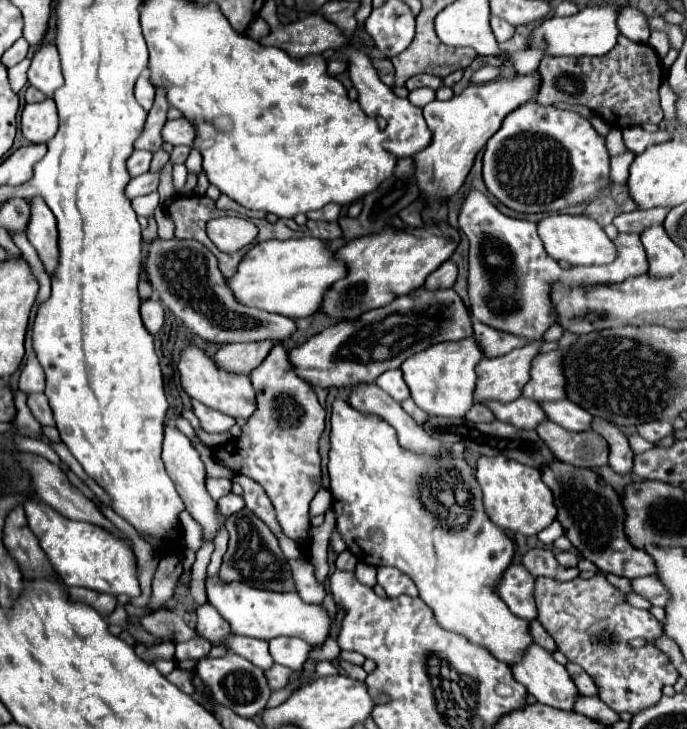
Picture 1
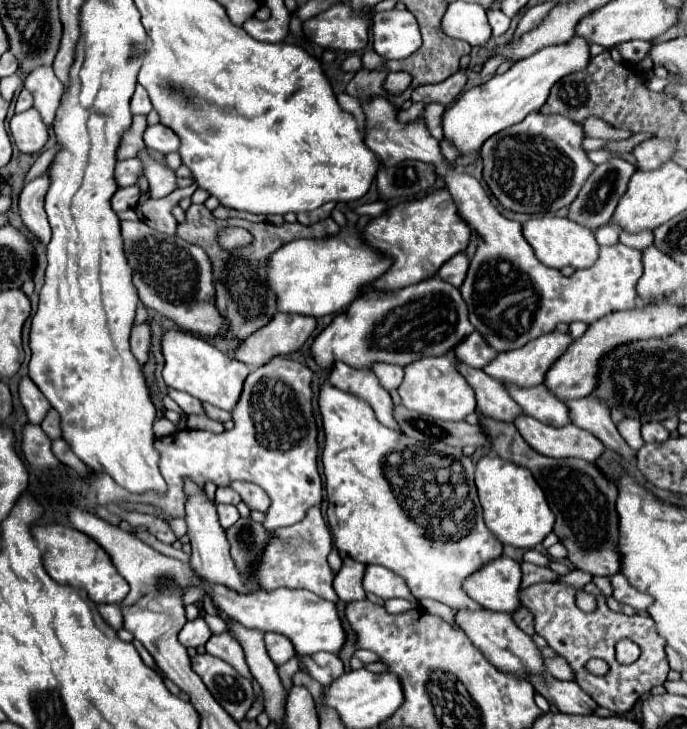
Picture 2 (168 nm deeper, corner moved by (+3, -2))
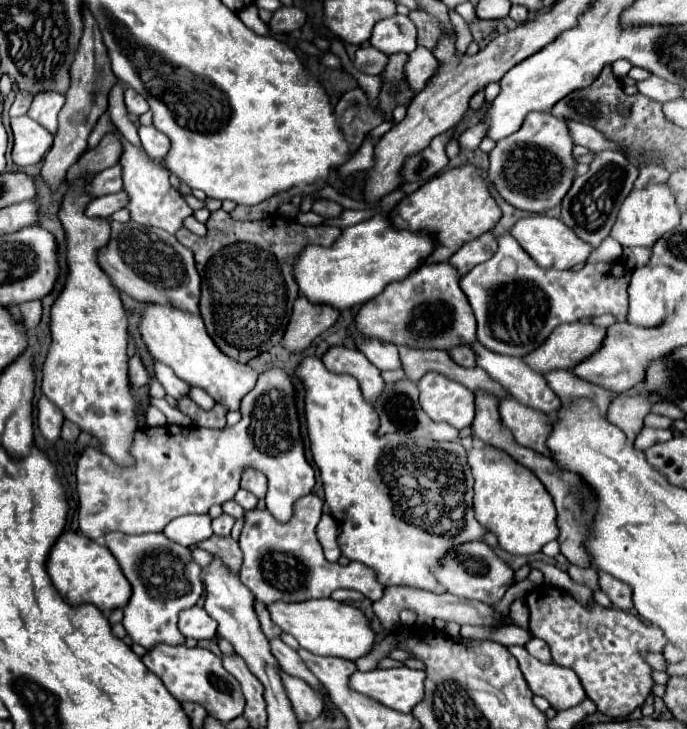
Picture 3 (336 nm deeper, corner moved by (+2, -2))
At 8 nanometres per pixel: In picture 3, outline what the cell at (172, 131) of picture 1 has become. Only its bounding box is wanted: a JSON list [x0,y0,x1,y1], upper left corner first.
[138,126,170,160]

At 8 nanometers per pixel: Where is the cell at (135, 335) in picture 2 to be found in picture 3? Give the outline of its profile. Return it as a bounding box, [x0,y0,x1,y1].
[128,354,150,390]

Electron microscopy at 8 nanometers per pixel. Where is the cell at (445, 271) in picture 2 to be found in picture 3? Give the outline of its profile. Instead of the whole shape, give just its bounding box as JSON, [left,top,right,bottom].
[450,232,498,276]

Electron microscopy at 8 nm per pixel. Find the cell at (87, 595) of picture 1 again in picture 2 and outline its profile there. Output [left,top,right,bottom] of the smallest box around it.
[97,604,123,630]

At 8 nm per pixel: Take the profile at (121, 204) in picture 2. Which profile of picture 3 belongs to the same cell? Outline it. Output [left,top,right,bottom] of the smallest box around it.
[84,192,128,218]

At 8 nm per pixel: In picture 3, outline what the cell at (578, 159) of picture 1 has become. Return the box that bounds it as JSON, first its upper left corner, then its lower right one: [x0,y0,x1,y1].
[488,114,576,214]

